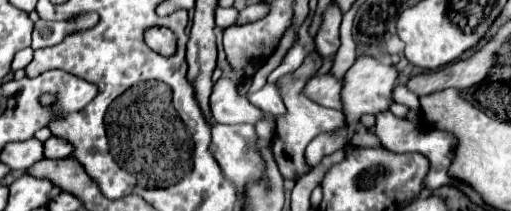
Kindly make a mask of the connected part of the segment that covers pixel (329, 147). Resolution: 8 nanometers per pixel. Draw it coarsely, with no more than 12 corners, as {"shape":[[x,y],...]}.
{"shape":[[346,129],[322,133],[308,145],[306,163],[310,167],[324,155],[346,147]]}

